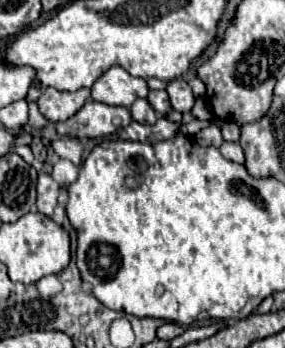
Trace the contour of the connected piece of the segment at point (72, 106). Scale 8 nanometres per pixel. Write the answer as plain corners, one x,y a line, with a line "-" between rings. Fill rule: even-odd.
45,88
37,100
41,114
51,122
61,122
71,118
89,100
89,90
79,88
75,92
61,92
55,88

